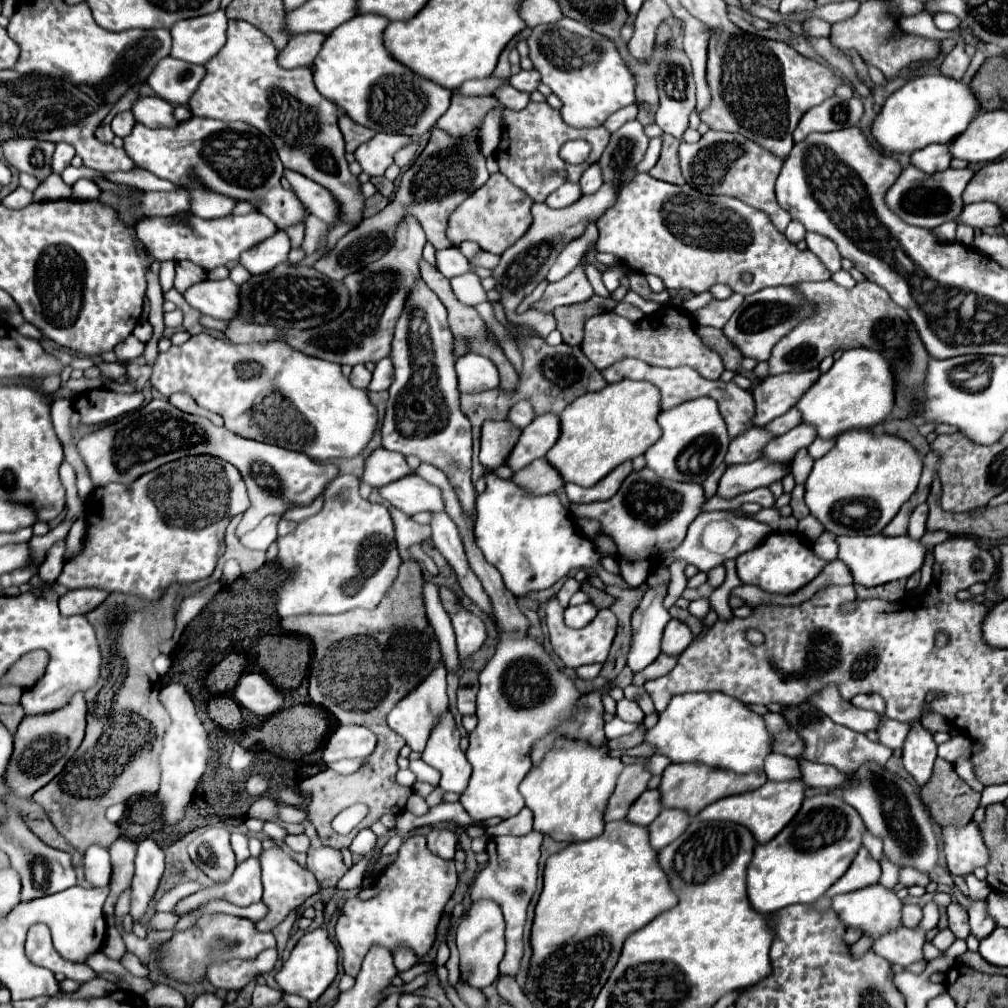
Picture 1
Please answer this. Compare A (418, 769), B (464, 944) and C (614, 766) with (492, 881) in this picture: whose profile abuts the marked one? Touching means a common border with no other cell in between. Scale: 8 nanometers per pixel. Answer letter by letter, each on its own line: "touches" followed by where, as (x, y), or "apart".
A: apart
B: touches (504, 928)
C: touches (538, 831)

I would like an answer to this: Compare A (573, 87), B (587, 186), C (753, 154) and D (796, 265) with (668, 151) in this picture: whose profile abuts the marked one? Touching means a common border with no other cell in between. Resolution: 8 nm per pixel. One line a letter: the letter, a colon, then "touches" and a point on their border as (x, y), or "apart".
A: apart
B: apart
C: touches (679, 164)
D: touches (664, 180)

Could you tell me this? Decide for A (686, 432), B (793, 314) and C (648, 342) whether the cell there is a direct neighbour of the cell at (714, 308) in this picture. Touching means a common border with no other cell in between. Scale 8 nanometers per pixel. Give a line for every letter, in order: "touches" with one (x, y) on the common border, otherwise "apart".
A: apart
B: touches (734, 312)
C: touches (693, 319)

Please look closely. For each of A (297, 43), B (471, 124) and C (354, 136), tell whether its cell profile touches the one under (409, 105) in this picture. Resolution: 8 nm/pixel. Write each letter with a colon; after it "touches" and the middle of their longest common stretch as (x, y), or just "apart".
A: touches (320, 50)
B: touches (446, 110)
C: touches (357, 122)

